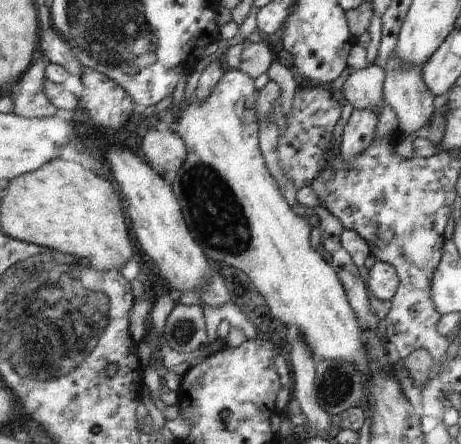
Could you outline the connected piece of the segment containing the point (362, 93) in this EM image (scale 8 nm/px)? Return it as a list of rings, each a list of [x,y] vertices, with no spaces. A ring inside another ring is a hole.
[[[375,63],[347,76],[342,84],[341,98],[354,110],[373,109],[379,116],[385,105],[383,96],[384,70]]]

